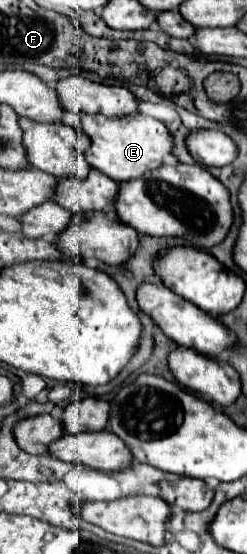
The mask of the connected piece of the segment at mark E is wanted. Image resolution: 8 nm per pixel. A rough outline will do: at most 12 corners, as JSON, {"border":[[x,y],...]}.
{"border":[[83,113],[87,163],[117,183],[173,153],[165,123]]}

